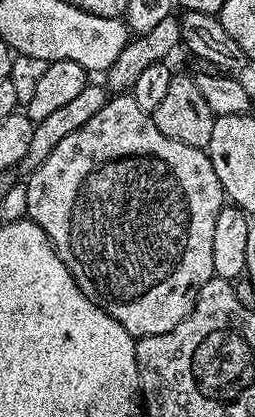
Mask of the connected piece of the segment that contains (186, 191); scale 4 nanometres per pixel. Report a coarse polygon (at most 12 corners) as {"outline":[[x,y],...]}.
{"outline":[[130,93],[27,179],[27,218],[136,339],[214,278],[207,150]]}

